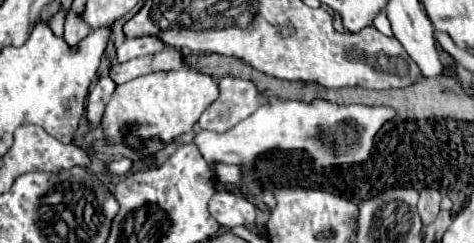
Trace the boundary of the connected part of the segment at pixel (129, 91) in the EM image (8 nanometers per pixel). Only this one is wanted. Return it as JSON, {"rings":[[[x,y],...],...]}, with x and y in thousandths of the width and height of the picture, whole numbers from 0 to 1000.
{"rings":[[[367,288],[367,296],[321,296],[295,321],[283,321],[266,346],[245,354],[215,519],[232,584],[253,593],[257,551],[283,551],[295,576],[338,576],[346,593],[367,568],[401,543],[426,461],[460,403],[460,337],[414,288]]]}

